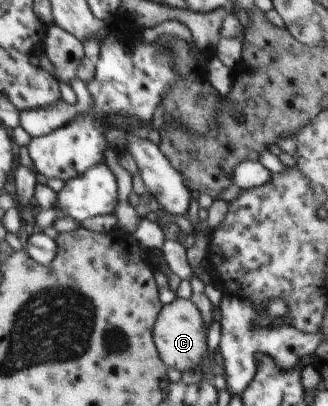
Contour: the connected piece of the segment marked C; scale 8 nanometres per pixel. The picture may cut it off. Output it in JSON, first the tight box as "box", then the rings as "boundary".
{"box":[152,297,218,382],"boundary":[[[176,297],[171,303],[163,306],[152,331],[158,356],[170,368],[174,368],[180,373],[186,372],[186,370],[196,370],[202,379],[206,379],[208,382],[213,380],[212,377],[218,367],[216,365],[213,367],[213,362],[208,357],[207,328],[203,323],[200,311],[189,298]]]}

